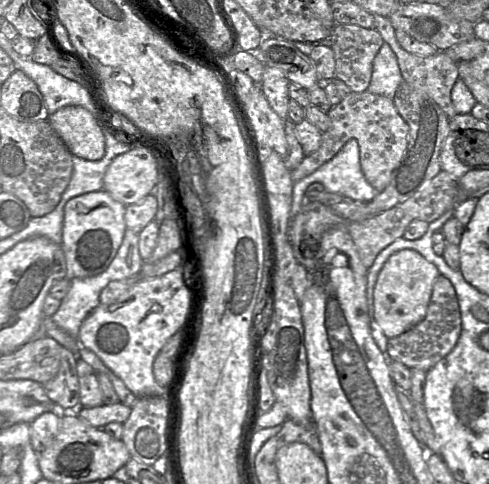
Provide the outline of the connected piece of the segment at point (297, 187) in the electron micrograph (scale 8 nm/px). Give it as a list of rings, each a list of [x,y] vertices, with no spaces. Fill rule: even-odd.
[[[350,139],[342,149],[329,161],[320,166],[316,171],[305,178],[294,182],[292,193],[292,204],[289,212],[289,229],[292,227],[292,221],[302,206],[302,200],[306,189],[312,183],[321,183],[325,191],[337,193],[354,201],[369,202],[379,193],[366,180],[360,165],[359,144],[356,139]]]

